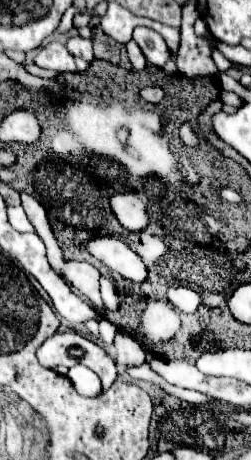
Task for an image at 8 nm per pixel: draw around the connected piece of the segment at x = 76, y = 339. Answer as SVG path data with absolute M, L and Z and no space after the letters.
M57 332L55 336L47 338L37 350L37 358L45 368L71 368L75 364L83 364L101 378L103 390L107 390L117 378L115 362L107 356L107 352L75 332Z

